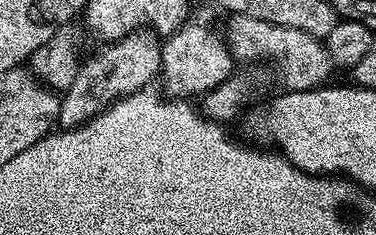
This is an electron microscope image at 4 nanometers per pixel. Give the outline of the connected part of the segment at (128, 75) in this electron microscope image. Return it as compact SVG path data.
M146 29L128 34L124 38L109 42L103 47L106 48L92 56L88 61L83 60L81 62L75 80L72 81L68 90L63 92L57 120L61 130L79 127L91 120L92 117L99 115L100 112L106 111L115 100L145 90L157 73L159 76L164 65L164 51L161 42L153 32Z

